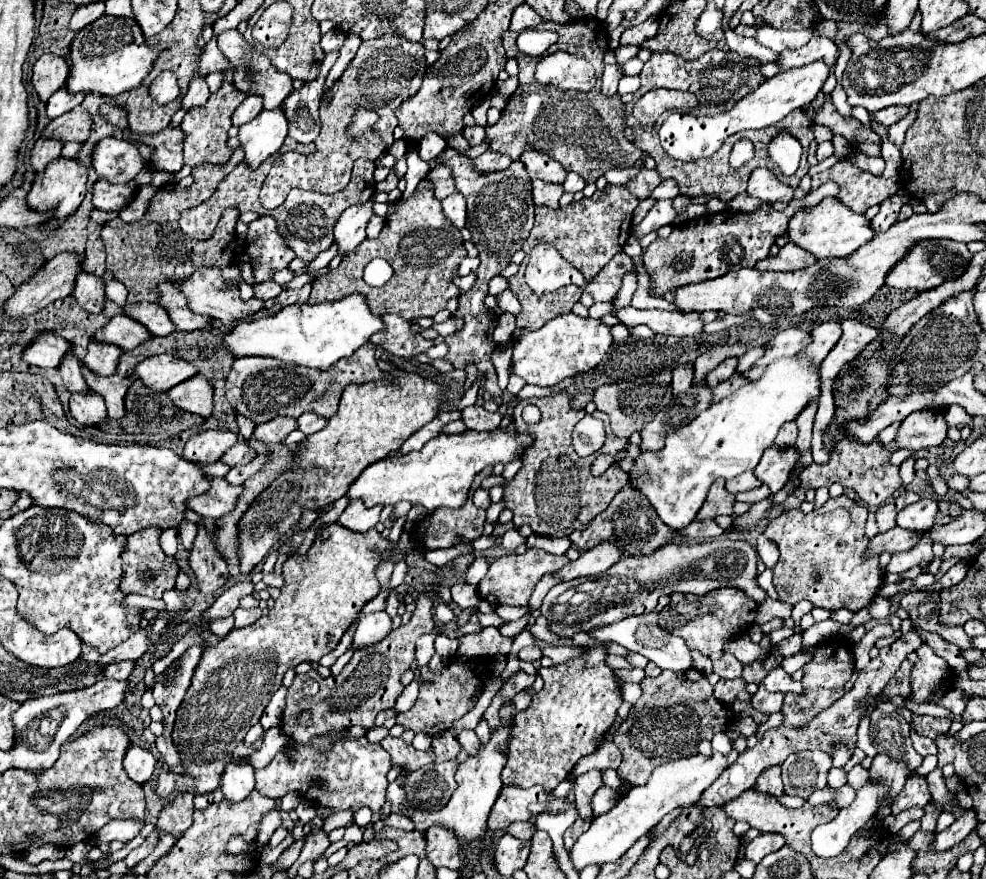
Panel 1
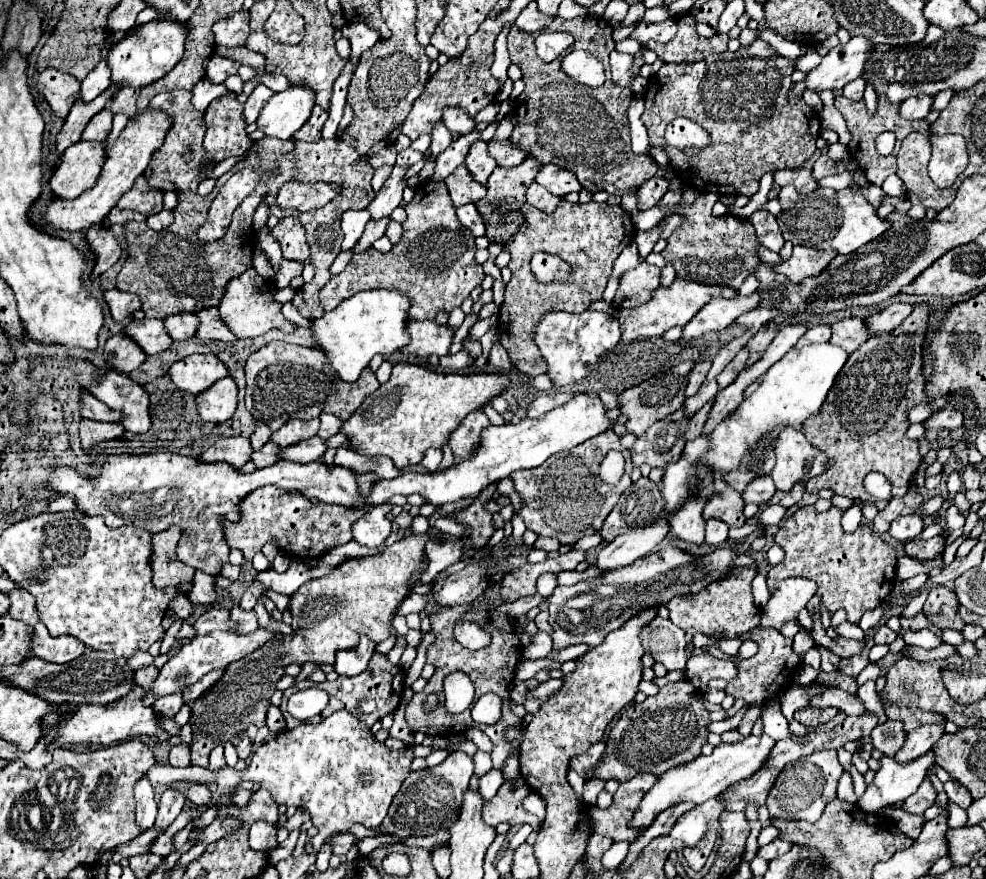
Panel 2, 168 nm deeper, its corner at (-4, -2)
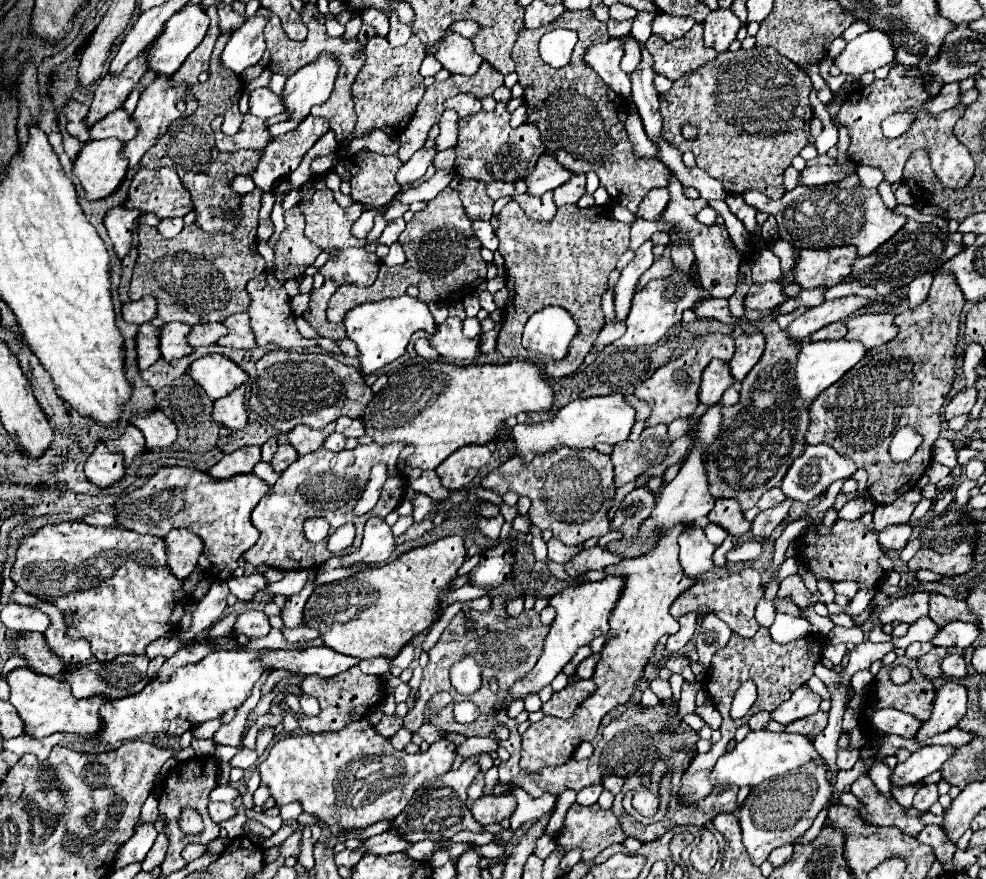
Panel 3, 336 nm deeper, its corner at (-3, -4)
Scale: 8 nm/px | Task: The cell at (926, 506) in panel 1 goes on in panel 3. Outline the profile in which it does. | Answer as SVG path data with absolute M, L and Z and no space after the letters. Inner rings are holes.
M904 523L904 525L892 525L892 527L886 527L880 531L878 535L878 543L884 547L884 549L902 549L908 539L912 535L912 525Z

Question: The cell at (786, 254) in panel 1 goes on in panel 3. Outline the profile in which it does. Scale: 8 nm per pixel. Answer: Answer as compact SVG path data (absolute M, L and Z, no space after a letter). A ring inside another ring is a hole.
M848 245L832 249L802 249L792 275L802 289L832 287L844 281L844 277L852 271L856 257L856 249Z

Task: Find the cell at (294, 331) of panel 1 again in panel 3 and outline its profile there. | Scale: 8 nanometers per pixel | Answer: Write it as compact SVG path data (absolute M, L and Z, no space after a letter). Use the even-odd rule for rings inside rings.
M402 295L392 299L382 299L376 303L362 303L354 309L350 309L344 317L344 327L348 337L358 347L358 361L360 361L360 373L370 375L384 365L396 361L400 355L404 355L406 345L414 331L422 329L426 333L432 333L436 323L430 315L430 309L426 303L422 303L416 297Z

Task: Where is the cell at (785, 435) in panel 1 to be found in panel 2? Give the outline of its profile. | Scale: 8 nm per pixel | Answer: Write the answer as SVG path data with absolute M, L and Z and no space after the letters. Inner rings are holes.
M787 427L775 443L777 465L771 473L779 491L793 489L795 483L807 483L809 479L821 475L827 469L829 457L819 453L805 439L803 431Z

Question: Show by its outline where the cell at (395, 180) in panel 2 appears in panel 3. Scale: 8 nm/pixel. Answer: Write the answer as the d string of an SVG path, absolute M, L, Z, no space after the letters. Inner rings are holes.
M426 149L416 151L416 153L410 157L410 161L406 161L406 163L398 169L398 173L396 173L396 183L398 183L400 187L404 187L404 185L410 185L410 183L414 183L416 179L420 179L420 177L426 173L426 169L432 165L434 155L436 155L436 149L432 149L432 151L426 151Z

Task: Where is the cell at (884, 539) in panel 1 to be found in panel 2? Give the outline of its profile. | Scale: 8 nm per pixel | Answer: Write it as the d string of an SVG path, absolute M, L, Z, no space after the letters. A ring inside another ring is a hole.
M941 533L929 541L921 541L921 539L913 539L913 541L907 541L905 543L905 553L913 559L921 559L921 561L929 561L929 559L935 559L939 557L943 551L945 551L945 543L947 543L947 537Z

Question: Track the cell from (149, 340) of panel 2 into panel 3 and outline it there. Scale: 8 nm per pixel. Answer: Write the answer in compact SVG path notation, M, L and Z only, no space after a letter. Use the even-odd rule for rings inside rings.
M166 323L160 327L160 353L162 359L172 361L172 359L180 359L188 353L192 353L192 347L186 341L186 335L190 331L190 325L184 323Z

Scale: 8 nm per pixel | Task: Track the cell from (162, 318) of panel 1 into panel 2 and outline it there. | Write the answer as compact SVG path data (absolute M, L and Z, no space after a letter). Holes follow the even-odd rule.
M181 313L181 315L173 315L169 319L163 319L163 321L165 321L169 337L173 337L175 341L191 339L197 331L197 315Z

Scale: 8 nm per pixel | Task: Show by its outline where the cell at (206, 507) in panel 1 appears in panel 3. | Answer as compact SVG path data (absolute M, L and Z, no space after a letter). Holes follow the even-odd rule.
M392 443L392 445L356 445L354 449L344 449L344 451L326 451L318 449L312 451L304 457L298 457L296 463L292 463L276 481L276 489L260 499L260 503L252 511L252 525L260 531L260 539L244 551L244 561L250 565L260 565L266 563L270 567L290 571L290 569L316 569L320 567L326 559L338 557L338 555L348 555L358 549L360 539L362 539L362 527L366 523L366 517L356 517L354 505L366 485L366 479L370 475L370 469L376 463L386 463L388 467L388 481L382 487L380 501L376 507L370 511L370 515L376 517L386 517L390 511L394 511L400 505L400 497L404 495L406 479L396 471L396 461L400 451L404 449L404 443ZM306 517L326 517L330 523L330 535L346 523L352 523L356 527L356 539L354 547L346 547L338 553L330 551L326 547L328 539L322 539L318 543L312 543L304 537L302 523Z

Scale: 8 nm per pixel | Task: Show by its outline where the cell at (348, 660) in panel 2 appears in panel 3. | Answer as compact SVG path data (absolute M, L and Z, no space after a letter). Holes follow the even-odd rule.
M308 647L308 649L266 649L260 663L272 669L286 669L290 673L332 677L358 665L360 659L340 655L328 647Z

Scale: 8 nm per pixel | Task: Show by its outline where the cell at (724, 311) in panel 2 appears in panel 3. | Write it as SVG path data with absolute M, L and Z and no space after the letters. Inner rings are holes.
M764 283L752 285L744 297L743 305L746 311L768 311L786 301L782 287L778 283Z

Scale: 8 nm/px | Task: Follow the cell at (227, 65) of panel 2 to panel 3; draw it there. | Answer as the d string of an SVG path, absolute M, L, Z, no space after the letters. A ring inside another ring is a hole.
M252 15L246 23L232 33L230 41L222 51L222 65L234 75L240 75L246 67L256 65L264 53L264 29L266 19Z

